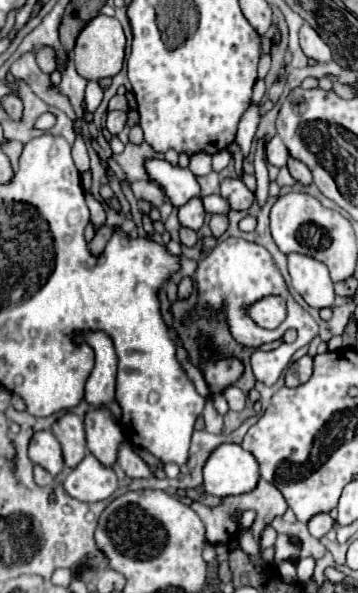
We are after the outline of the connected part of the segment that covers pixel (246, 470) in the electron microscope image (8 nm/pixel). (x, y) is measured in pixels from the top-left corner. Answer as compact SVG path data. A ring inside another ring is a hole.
M220 444L204 464L204 492L220 498L254 490L258 478L256 458L240 444Z

